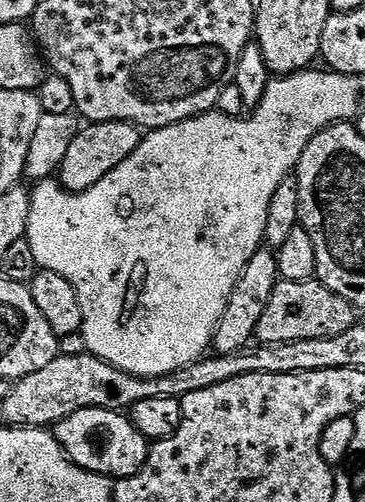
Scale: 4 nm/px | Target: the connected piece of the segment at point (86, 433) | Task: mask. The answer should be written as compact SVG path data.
M86 409L61 419L53 427L57 443L77 467L102 477L118 479L137 475L147 462L152 442L131 422L130 416L114 409Z

